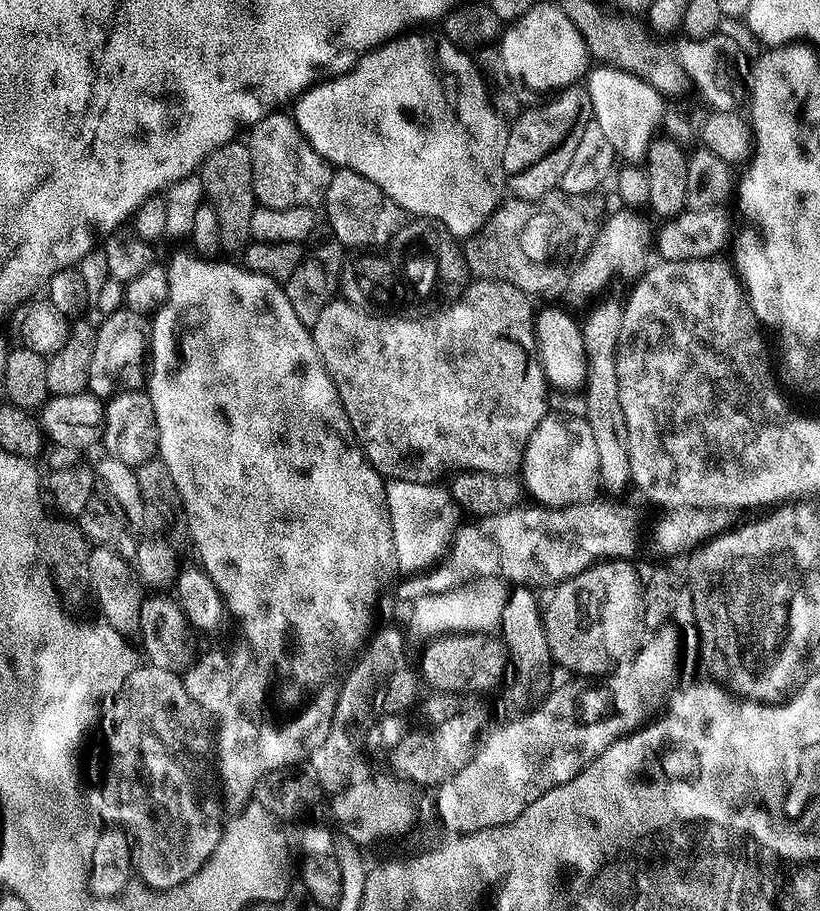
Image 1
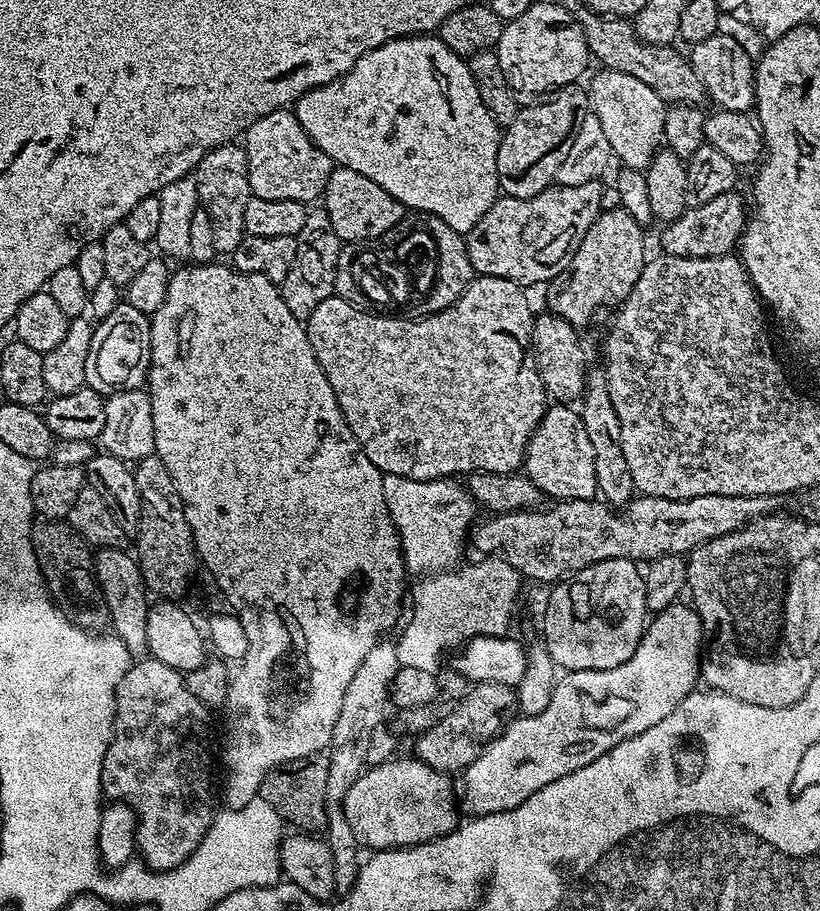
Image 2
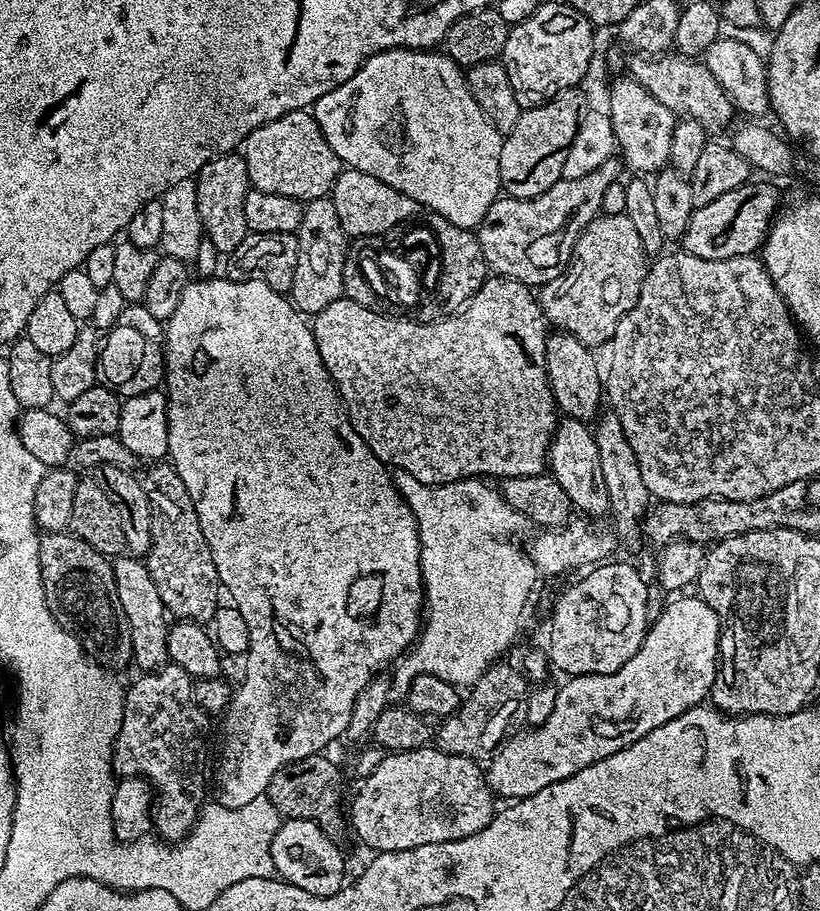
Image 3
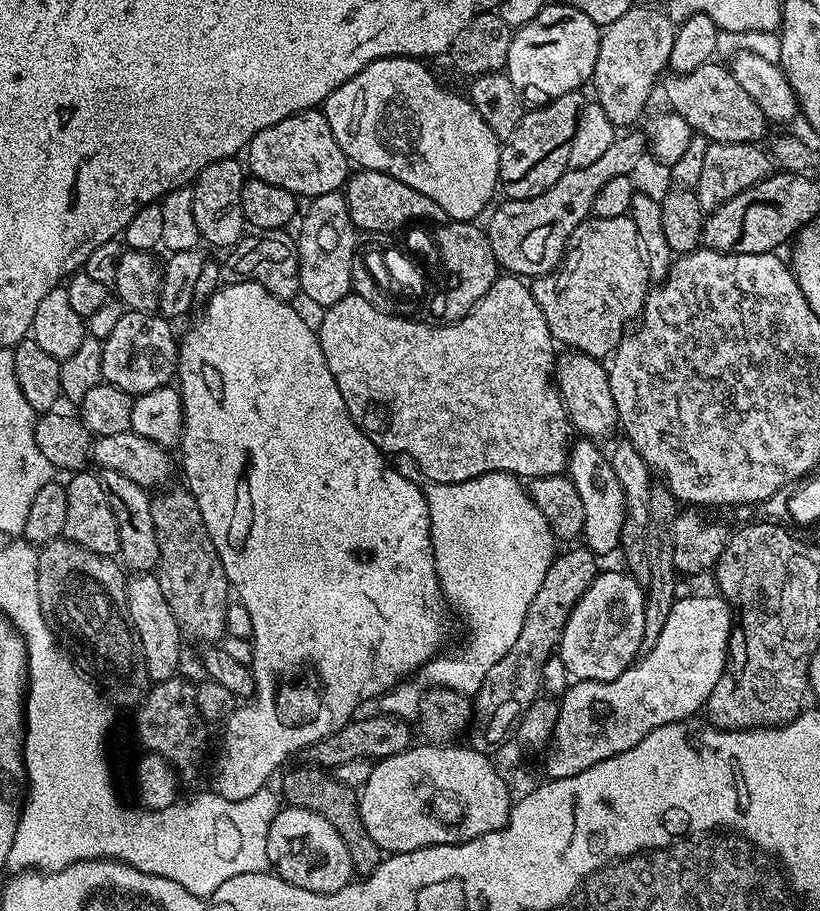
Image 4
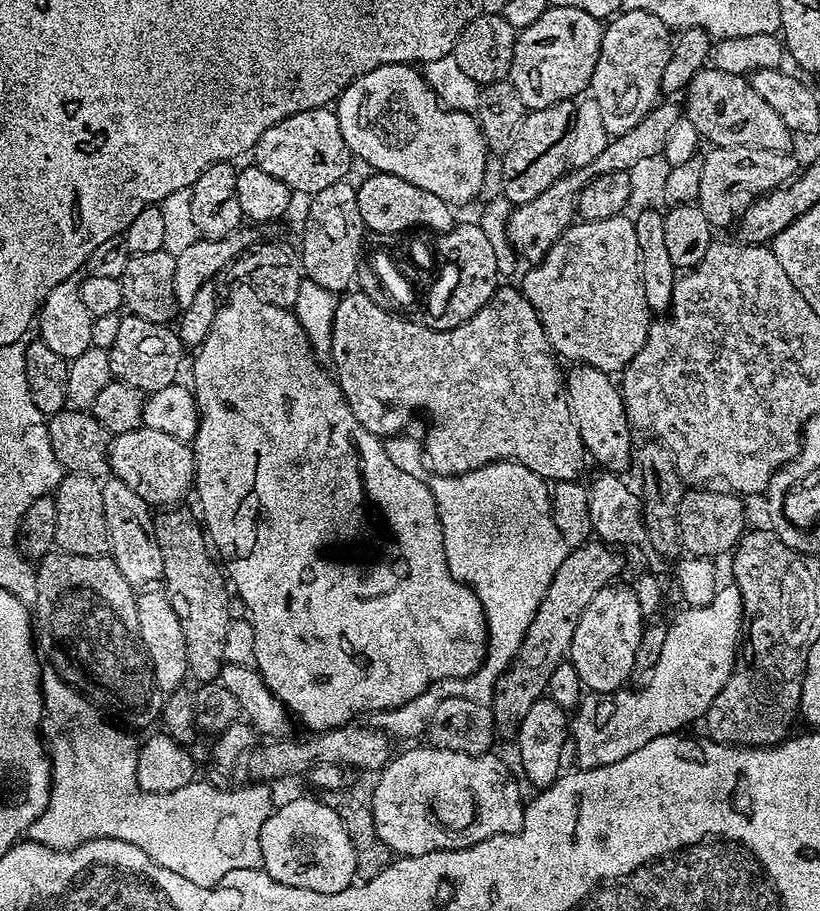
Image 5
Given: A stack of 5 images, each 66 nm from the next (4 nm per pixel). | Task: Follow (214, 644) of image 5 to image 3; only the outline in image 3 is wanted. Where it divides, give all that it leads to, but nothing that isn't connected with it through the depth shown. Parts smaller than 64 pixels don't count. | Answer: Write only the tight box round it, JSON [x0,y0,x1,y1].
[142,462,222,621]

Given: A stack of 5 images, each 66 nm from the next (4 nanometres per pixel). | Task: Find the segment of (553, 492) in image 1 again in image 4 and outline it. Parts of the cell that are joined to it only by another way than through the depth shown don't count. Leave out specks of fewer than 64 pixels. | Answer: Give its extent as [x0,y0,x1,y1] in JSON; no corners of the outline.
[567,438,625,556]

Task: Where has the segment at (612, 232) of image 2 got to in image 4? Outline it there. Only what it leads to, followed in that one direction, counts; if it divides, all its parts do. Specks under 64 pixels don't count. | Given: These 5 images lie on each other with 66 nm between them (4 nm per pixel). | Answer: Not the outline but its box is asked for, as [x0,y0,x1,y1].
[534,215,650,357]

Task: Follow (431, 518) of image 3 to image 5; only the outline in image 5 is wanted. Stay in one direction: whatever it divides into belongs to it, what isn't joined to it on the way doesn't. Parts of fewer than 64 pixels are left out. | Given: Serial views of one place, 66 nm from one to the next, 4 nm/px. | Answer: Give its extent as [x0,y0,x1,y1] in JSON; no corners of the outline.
[362,460,570,741]

